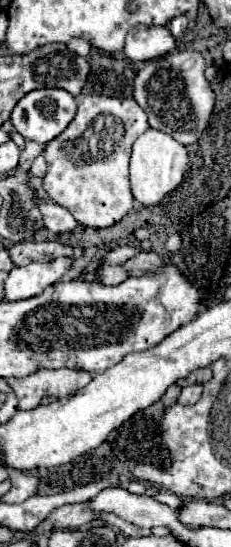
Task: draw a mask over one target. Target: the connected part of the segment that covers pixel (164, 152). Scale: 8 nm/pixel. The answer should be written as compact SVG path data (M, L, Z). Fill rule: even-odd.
M148 128L138 140L134 142L132 156L130 156L130 184L132 184L132 194L138 202L144 206L156 206L160 200L170 194L184 178L184 172L188 168L188 152L186 148L176 142L172 136Z

